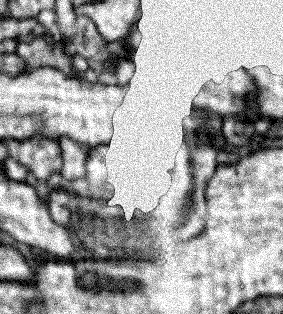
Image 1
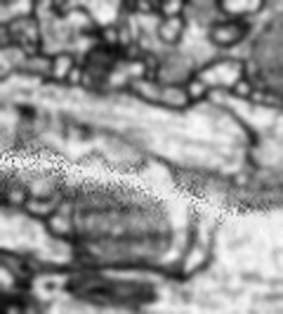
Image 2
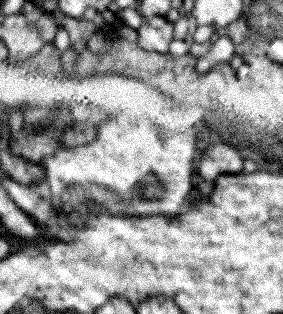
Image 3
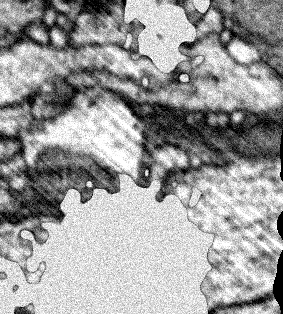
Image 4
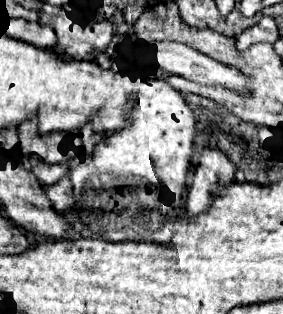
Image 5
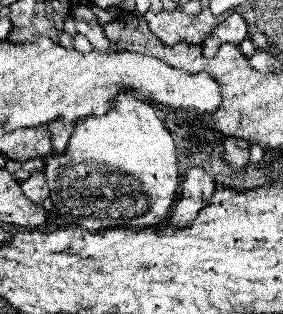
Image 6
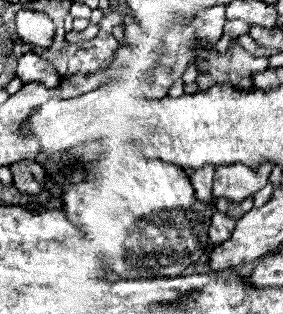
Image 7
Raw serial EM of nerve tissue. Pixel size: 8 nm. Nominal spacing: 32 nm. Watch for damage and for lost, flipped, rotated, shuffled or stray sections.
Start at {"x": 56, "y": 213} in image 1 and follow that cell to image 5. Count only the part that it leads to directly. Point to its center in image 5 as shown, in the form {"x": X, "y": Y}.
{"x": 62, "y": 194}

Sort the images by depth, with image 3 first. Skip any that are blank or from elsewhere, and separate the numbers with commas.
3, 4, 5, 6, 7, 1, 2

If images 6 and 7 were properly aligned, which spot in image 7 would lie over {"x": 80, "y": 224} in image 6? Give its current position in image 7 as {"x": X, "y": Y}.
{"x": 183, "y": 268}

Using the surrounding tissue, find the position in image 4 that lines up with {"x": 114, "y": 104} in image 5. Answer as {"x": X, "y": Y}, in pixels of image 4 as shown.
{"x": 59, "y": 83}

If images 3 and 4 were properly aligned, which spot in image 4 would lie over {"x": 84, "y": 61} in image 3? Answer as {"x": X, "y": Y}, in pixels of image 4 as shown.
{"x": 75, "y": 34}

